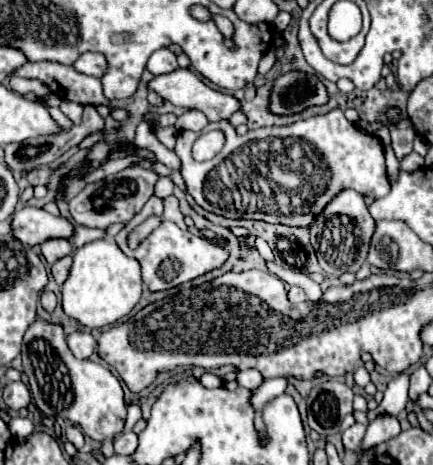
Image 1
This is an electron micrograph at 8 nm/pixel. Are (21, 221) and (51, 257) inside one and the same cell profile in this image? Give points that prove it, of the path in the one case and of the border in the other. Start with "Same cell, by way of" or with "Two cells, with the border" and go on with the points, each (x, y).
Two cells, with the border (41, 246), (42, 244), (44, 244), (44, 242), (47, 242), (48, 240), (53, 240), (54, 238), (65, 238), (65, 241), (71, 241)

